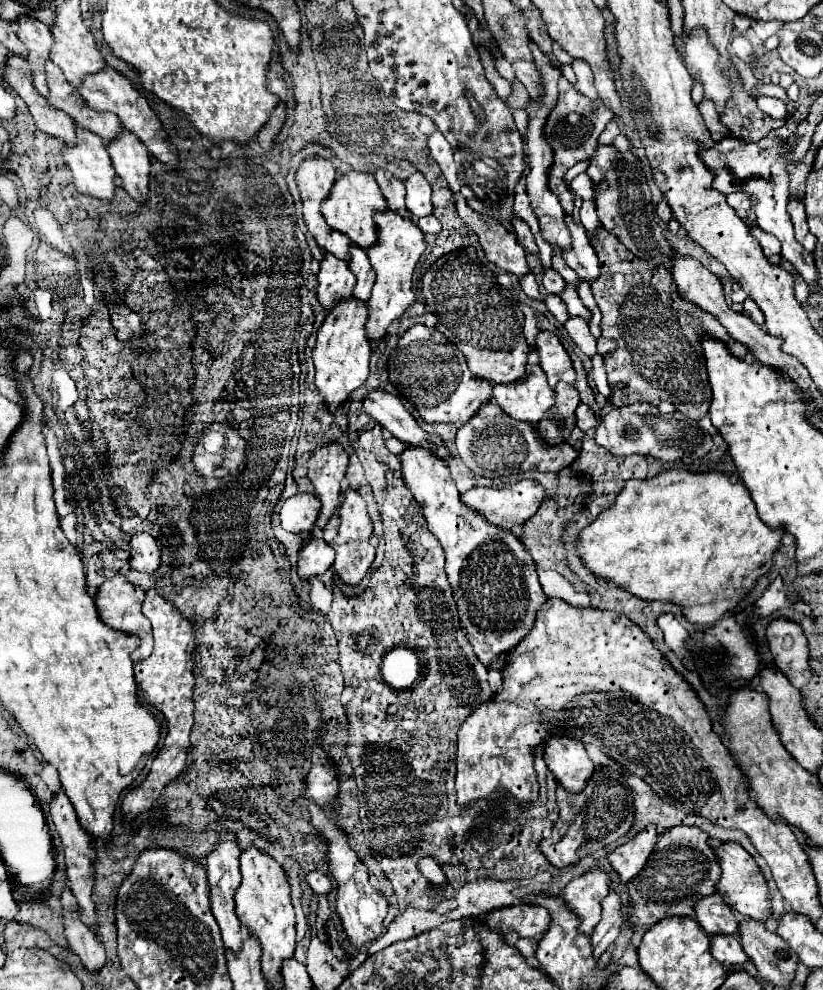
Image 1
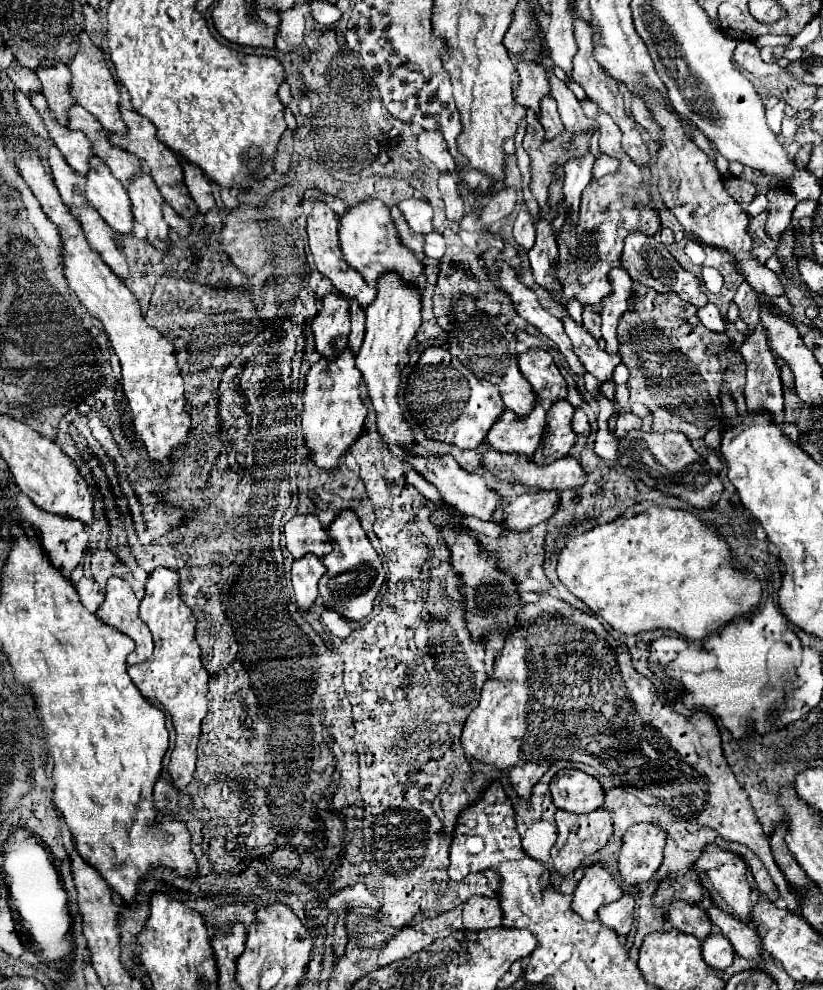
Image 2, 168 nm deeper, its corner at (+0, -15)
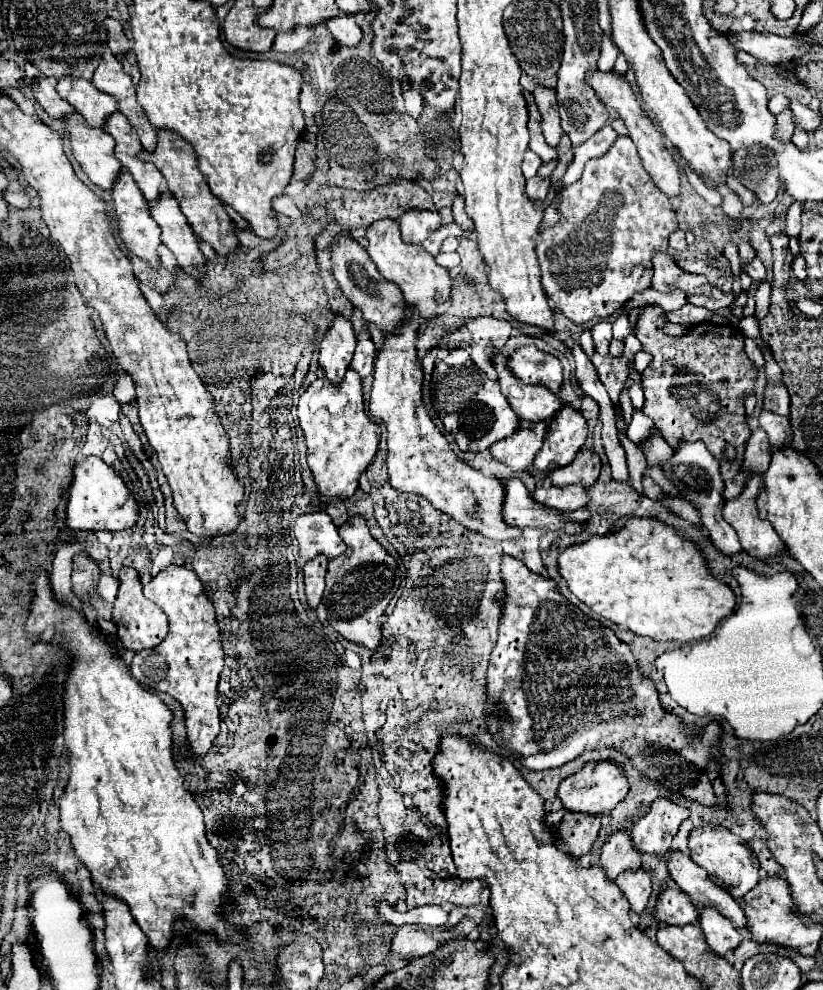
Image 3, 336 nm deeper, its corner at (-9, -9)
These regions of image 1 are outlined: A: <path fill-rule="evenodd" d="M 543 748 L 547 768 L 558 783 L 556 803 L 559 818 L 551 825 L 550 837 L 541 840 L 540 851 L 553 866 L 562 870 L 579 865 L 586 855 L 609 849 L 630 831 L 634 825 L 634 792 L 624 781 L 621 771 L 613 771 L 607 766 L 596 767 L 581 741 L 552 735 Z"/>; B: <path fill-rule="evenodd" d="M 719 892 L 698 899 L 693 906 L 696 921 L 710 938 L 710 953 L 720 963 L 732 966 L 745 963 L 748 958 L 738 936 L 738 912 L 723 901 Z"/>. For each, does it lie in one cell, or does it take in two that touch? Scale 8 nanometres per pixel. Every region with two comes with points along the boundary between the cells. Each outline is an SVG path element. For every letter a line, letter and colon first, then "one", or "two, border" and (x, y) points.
A: two, border (596, 767), (584, 788), (579, 792), (569, 792), (564, 787), (558, 786)
B: two, border (737, 934), (720, 932), (709, 937)

